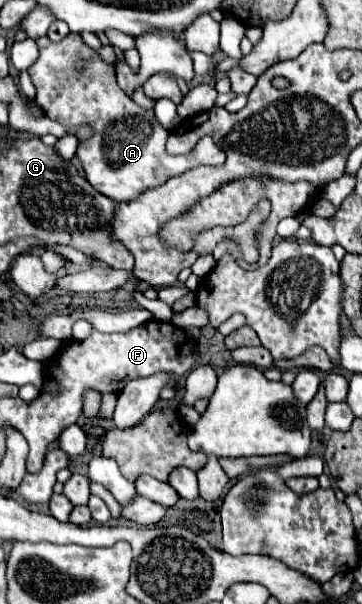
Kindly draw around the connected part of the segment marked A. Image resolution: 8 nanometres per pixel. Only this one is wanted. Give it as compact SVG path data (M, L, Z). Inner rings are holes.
M69 33L61 41L51 41L47 35L37 39L39 47L39 59L27 69L31 75L31 81L36 87L35 101L43 105L43 111L49 119L63 123L65 127L75 127L81 123L89 123L95 129L95 135L87 141L79 141L77 147L77 157L81 159L81 165L85 169L87 181L103 195L111 197L113 201L133 201L139 197L139 193L145 193L147 189L163 185L169 177L179 175L187 163L187 169L191 167L189 157L171 157L165 151L165 141L167 141L167 131L159 125L155 119L153 111L145 111L139 105L135 105L115 81L115 69L111 65L105 65L97 53L93 53L91 47L87 47L77 33ZM137 115L143 115L145 119L139 121Z

